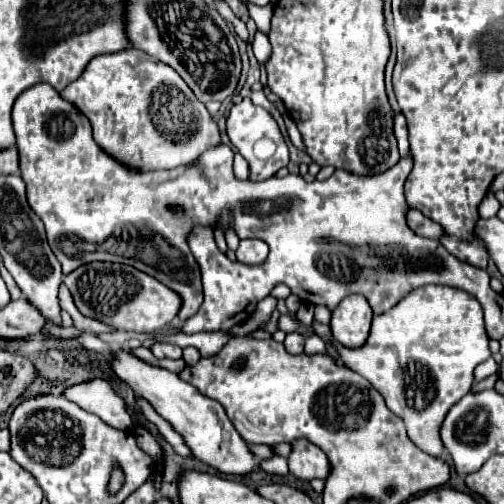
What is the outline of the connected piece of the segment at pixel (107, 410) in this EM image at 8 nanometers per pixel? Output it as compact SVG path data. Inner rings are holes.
M104 379L86 381L80 385L74 385L66 389L66 399L74 401L78 407L86 409L88 413L98 415L106 425L120 429L120 431L132 431L134 423L130 413L124 407L122 397L110 387Z

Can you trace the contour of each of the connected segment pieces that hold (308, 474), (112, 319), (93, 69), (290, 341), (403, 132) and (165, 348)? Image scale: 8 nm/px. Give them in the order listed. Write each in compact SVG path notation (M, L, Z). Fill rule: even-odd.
M294 439L290 445L292 445L292 451L288 455L288 467L294 477L304 481L310 481L316 477L326 479L330 465L322 449L318 449L314 443L306 439Z
M86 263L64 277L78 311L86 317L98 319L118 331L152 333L166 327L180 311L182 299L176 291L158 279L122 263Z
M138 49L94 57L80 79L60 95L88 117L94 141L132 171L192 165L206 149L220 145L216 121L184 79L170 65L154 61ZM160 87L166 87L166 91L158 91Z
M294 331L294 333L288 333L288 335L286 335L284 347L286 347L286 351L298 355L298 353L304 353L304 341L306 341L306 337L304 337L302 333Z
M396 113L394 117L394 133L398 139L400 155L408 155L408 127L406 127L406 117L402 113Z
M156 343L152 347L152 353L156 359L180 359L182 357L182 349L170 343Z

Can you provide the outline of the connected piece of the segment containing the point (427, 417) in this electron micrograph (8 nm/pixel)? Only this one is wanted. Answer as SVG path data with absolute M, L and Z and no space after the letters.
M424 285L420 289L414 289L390 311L374 315L370 335L362 347L348 349L336 339L332 339L332 345L340 353L346 367L360 373L372 383L376 391L382 393L390 411L404 419L410 439L430 455L442 455L444 445L440 441L440 427L446 411L450 411L450 407L470 391L476 365L484 363L490 357L488 335L484 329L484 317L478 299L462 289L446 285Z

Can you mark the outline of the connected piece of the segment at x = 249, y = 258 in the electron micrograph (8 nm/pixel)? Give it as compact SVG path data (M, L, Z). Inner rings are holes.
M244 239L244 241L240 241L236 257L240 263L260 265L268 257L268 245L260 239Z

